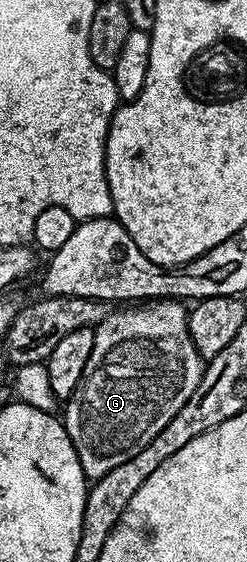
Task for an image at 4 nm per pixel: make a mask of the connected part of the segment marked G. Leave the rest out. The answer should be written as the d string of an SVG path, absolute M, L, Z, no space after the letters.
M177 299L159 300L145 306L122 306L112 310L94 328L92 354L88 354L88 366L84 366L84 374L80 374L80 382L76 390L65 401L66 416L64 423L66 433L80 458L80 466L84 470L87 481L99 480L108 470L120 466L120 462L128 462L176 414L180 414L180 406L192 398L196 386L202 381L204 361L202 355L190 337L190 321L188 308Z

